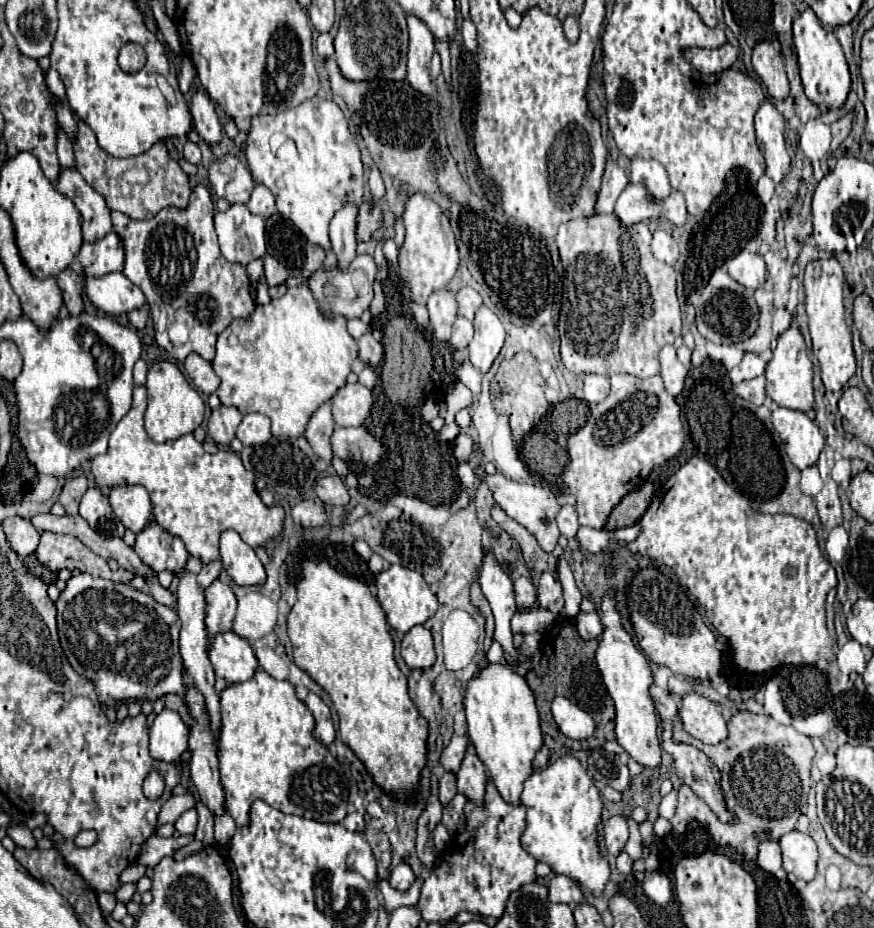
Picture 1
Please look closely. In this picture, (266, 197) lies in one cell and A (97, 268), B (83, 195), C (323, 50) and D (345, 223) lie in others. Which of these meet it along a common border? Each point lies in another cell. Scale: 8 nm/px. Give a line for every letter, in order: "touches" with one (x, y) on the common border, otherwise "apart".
A: apart
B: apart
C: apart
D: apart

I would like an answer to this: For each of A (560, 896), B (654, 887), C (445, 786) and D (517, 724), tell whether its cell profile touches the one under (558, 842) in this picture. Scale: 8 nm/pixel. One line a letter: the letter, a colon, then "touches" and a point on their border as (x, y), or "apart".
A: touches (573, 881)
B: apart
C: apart
D: touches (522, 786)

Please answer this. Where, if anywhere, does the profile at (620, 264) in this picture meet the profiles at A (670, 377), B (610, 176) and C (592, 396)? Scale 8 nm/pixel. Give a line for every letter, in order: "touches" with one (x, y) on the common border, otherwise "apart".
A: touches (659, 352)
B: touches (604, 213)
C: touches (598, 374)

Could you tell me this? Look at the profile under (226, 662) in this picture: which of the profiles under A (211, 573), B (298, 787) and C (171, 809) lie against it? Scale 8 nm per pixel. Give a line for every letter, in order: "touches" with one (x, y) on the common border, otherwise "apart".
A: apart
B: touches (245, 680)
C: apart

